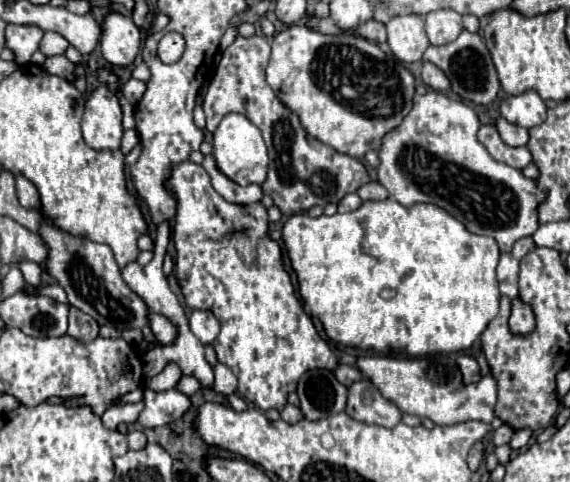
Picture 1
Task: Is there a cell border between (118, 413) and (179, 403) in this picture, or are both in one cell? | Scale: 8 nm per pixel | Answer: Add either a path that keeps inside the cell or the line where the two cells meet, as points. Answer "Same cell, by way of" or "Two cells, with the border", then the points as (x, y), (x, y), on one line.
Two cells, with the border (136, 423), (136, 420), (138, 419), (140, 412), (142, 412), (142, 410), (144, 409), (143, 401)

